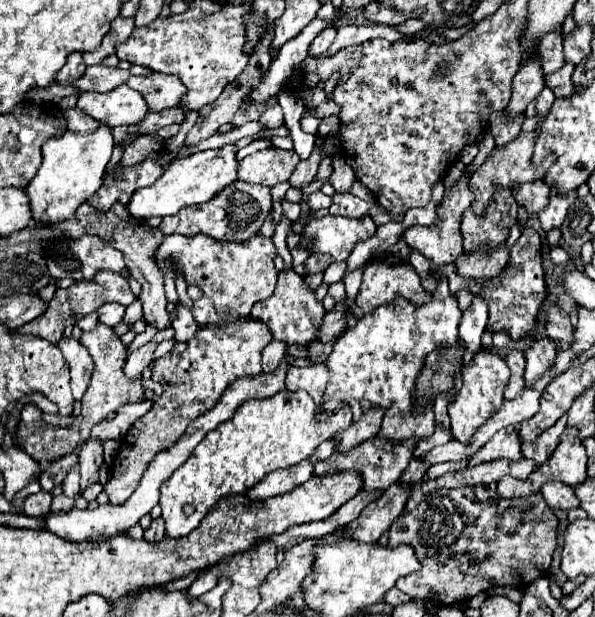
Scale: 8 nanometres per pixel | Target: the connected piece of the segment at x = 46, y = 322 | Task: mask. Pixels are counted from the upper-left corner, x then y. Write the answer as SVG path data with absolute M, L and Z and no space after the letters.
M102 270L102 272L98 272L92 280L74 282L72 286L68 286L68 288L64 288L64 290L56 290L54 298L48 302L48 308L46 308L46 312L50 312L50 314L42 314L42 316L34 318L34 320L28 322L26 326L22 326L18 332L36 334L36 336L46 338L46 340L50 340L52 344L56 344L56 342L62 338L66 326L76 324L80 318L84 318L86 314L98 310L102 304L106 304L106 302L118 302L118 304L128 306L128 304L132 304L134 300L136 300L136 296L132 294L132 290L130 290L130 286L128 286L128 282L126 282L124 276L114 274L114 272L110 272L110 270Z

